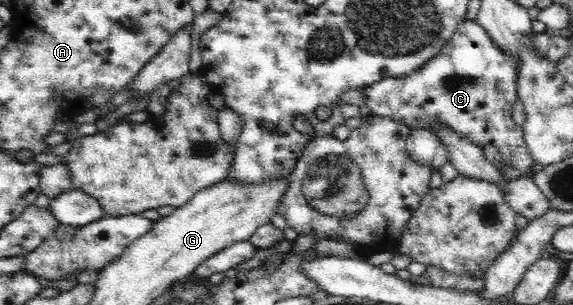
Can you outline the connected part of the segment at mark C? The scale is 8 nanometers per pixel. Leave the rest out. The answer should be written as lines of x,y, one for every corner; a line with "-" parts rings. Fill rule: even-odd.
466,18
450,41
421,69
403,79
374,81
361,86
360,91
372,115
393,118
411,129
427,129
441,122
479,147
486,143
497,145
503,161
514,163
521,172
529,172
534,160
524,142
522,127
511,119
513,103
518,98
517,79
519,56
501,50
476,20

